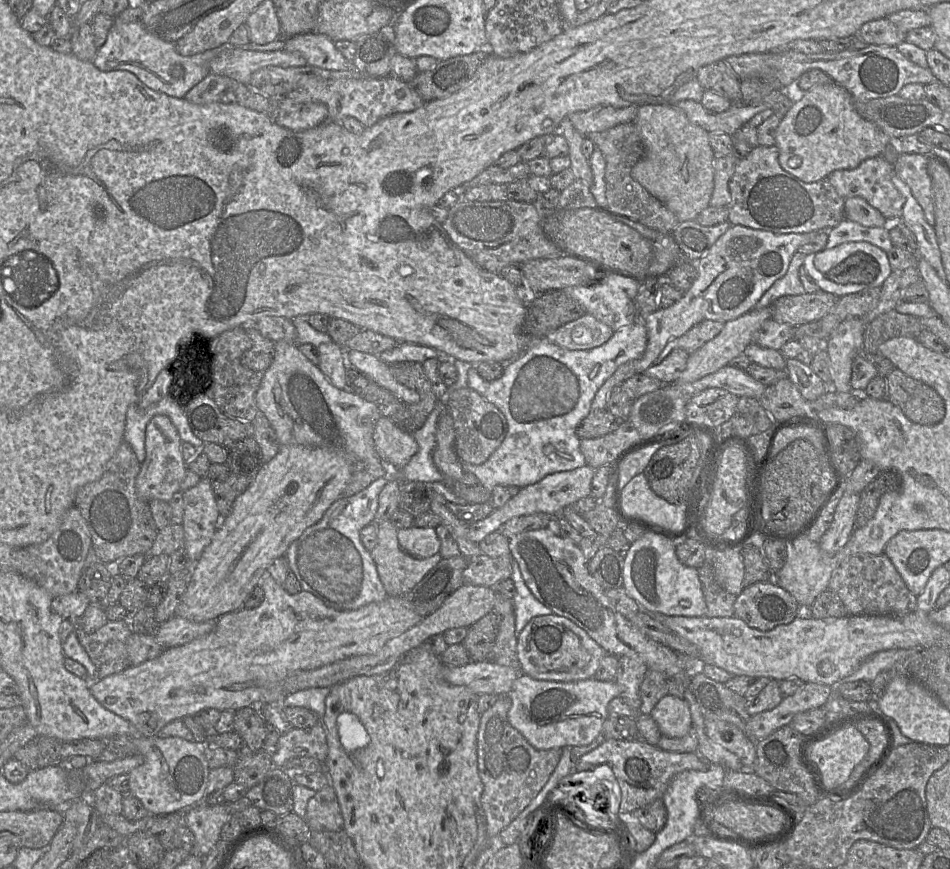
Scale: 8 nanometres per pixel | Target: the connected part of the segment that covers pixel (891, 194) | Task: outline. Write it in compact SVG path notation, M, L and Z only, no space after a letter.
M883 155L868 158L854 169L840 169L832 172L828 178L837 193L844 199L850 197L864 198L871 206L881 212L888 222L902 218L905 198L893 183L895 169L892 162Z

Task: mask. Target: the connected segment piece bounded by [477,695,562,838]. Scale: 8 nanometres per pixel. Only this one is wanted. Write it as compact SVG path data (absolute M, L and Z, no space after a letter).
M501 695L498 700L481 715L477 736L478 770L483 783L481 804L486 815L488 837L493 837L504 830L538 795L556 769L562 748L537 749L508 720L511 708L509 695Z

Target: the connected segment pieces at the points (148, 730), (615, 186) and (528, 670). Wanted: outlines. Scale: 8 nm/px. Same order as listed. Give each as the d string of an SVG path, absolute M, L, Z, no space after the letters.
M266 571L260 580L259 587L264 592L264 600L261 605L253 610L241 608L238 611L220 616L215 621L213 630L187 644L165 649L158 657L145 661L141 664L130 666L122 672L109 675L105 678L93 680L90 682L90 691L94 698L107 710L129 721L140 736L152 737L157 736L160 730L168 723L183 719L188 716L197 716L205 709L217 709L223 711L238 711L247 707L259 707L263 705L281 705L287 696L282 688L282 681L290 674L296 671L312 670L323 667L328 664L335 663L353 656L369 655L376 653L385 643L396 638L406 632L409 628L418 624L422 617L416 613L412 605L405 600L404 597L387 596L380 602L372 602L357 610L353 611L337 611L327 607L319 598L313 594L301 591L296 595L289 594L283 586L279 585Z
M634 122L618 124L588 136L599 147L606 161L605 194L607 209L614 214L623 215L651 229L671 233L680 224L677 217L657 198L631 177L632 167L644 156L645 150L641 136Z
M557 614L532 618L517 635L521 671L538 680L572 682L593 678L605 653L586 631Z

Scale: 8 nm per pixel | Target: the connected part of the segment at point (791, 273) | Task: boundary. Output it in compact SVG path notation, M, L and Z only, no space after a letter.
M796 252L790 262L787 273L773 283L757 302L755 309L769 307L775 300L786 295L802 295L805 289L799 277L799 269L803 266L805 255Z

